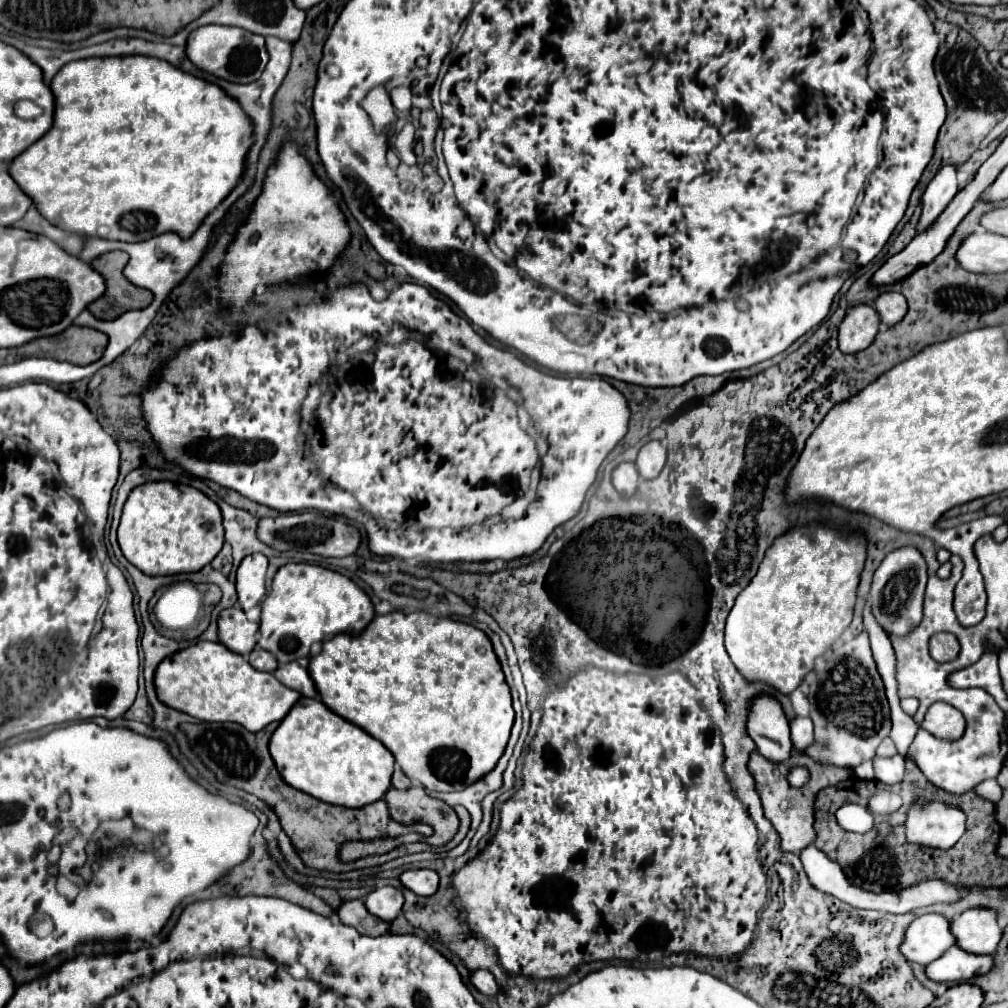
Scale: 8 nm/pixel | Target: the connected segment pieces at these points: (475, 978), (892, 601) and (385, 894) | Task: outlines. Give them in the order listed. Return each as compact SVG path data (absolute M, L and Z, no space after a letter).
M476 969L476 971L470 971L470 983L484 995L488 997L494 997L494 991L498 989L496 987L496 979L490 971L486 969Z
M900 547L886 555L886 559L874 571L870 603L872 603L874 619L888 635L904 637L920 625L924 587L926 587L926 563L916 549Z
M384 885L384 887L378 887L374 891L370 891L366 895L366 901L364 901L366 909L382 919L382 921L394 921L398 917L398 913L402 911L402 905L404 905L404 897L402 897L402 891L396 889L396 887L390 887L390 885Z

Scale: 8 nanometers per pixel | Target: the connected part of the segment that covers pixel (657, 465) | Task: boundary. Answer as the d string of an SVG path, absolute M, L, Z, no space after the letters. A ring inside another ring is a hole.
M648 441L636 459L636 467L642 479L654 479L660 475L666 463L666 447L660 441Z

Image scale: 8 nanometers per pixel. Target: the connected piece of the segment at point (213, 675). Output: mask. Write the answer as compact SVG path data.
M198 641L176 655L168 655L156 667L154 687L158 699L176 711L200 721L240 723L254 733L272 721L282 721L288 709L300 699L296 691L282 685L272 673L256 671L242 655L212 641Z

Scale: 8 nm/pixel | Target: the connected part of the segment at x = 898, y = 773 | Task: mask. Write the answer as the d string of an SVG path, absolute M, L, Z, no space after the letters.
M892 755L892 757L874 757L874 775L880 783L884 785L894 785L902 781L904 775L904 757L902 755Z

